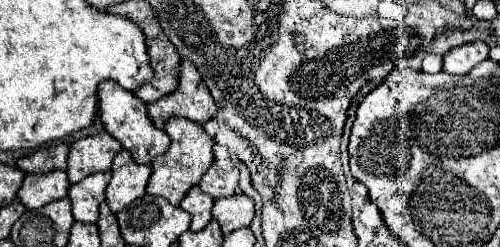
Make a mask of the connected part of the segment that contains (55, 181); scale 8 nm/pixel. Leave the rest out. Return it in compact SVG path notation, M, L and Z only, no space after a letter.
M49 171L49 173L39 173L39 175L31 173L25 177L17 197L27 209L39 209L47 205L49 201L67 197L69 187L71 183L65 171Z

